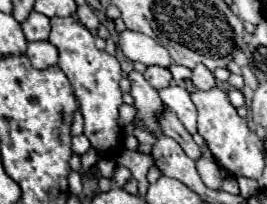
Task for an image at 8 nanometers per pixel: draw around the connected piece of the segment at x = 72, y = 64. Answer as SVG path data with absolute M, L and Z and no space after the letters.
M74 16L68 18L52 18L50 20L52 32L50 42L58 48L60 60L58 66L68 76L74 96L80 104L80 112L84 116L84 136L90 140L92 148L100 154L114 154L122 146L122 128L118 124L118 108L122 104L122 92L120 92L120 78L122 70L114 56L98 50L94 46L94 36L88 32L84 24L80 24Z

